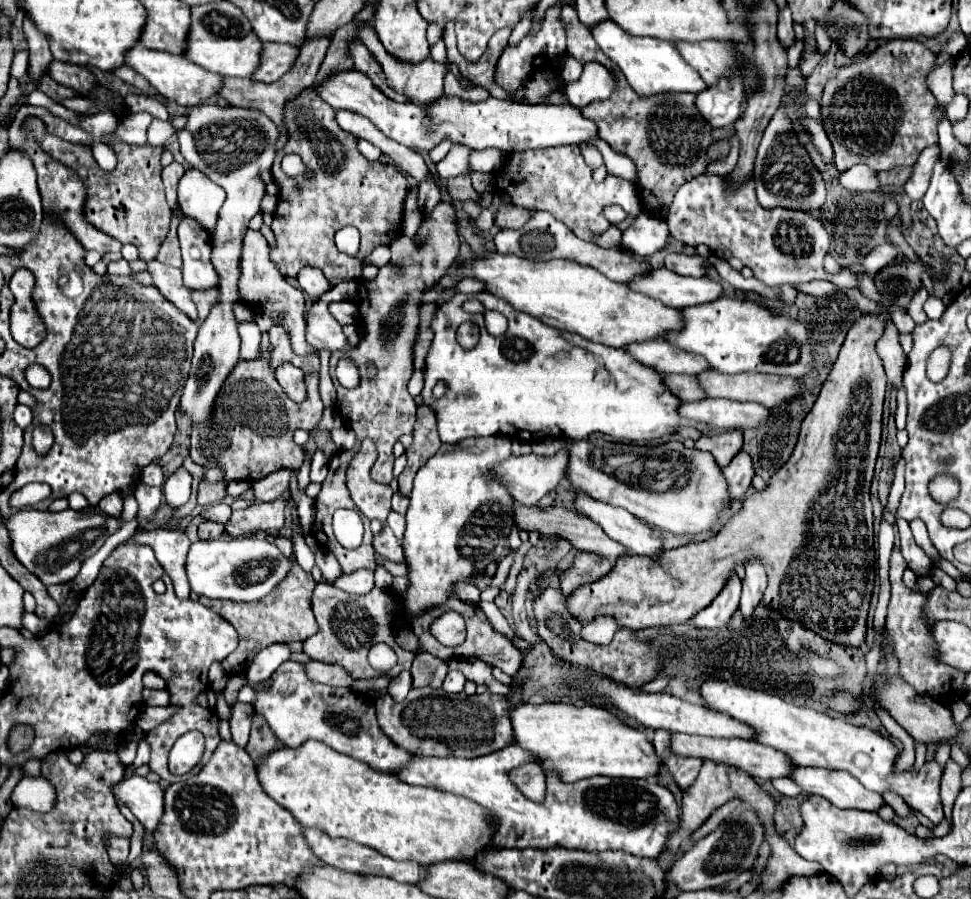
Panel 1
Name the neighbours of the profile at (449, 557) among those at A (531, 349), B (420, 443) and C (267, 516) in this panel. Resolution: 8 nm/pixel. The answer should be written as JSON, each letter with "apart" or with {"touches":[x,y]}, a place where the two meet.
{"A":{"touches":[506,436]},"B":{"touches":[418,470]},"C":"apart"}

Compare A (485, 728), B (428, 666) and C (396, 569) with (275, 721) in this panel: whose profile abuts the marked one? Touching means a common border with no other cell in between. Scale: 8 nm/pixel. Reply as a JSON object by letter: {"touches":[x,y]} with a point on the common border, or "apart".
{"A":{"touches":[385,733]},"B":"apart","C":"apart"}

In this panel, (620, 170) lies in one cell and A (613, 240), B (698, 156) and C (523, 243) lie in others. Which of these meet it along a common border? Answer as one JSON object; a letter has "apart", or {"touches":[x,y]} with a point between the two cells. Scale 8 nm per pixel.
{"A":"apart","B":{"touches":[621,154]},"C":"apart"}

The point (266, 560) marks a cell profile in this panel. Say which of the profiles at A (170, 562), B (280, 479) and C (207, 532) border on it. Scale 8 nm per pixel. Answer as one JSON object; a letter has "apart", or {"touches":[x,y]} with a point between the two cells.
{"A":{"touches":[185,568]},"B":"apart","C":{"touches":[211,539]}}

